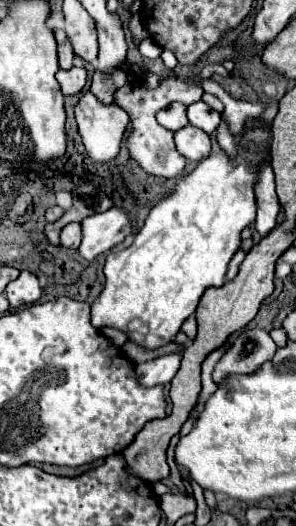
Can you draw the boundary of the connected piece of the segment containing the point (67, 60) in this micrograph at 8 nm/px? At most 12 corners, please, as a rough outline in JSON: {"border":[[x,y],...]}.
{"border":[[55,29],[59,67],[69,69],[75,57],[65,31]]}

